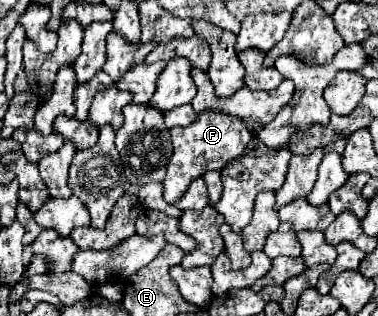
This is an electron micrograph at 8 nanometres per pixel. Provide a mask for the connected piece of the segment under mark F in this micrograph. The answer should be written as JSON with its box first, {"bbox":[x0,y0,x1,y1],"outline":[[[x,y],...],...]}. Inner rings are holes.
{"bbox":[163,111,253,203],"outline":[[[205,111],[197,117],[195,123],[191,123],[191,127],[171,129],[173,155],[163,181],[163,199],[167,203],[175,203],[175,199],[179,199],[187,191],[187,185],[195,177],[201,177],[211,169],[221,169],[231,159],[239,157],[251,139],[253,135],[247,131],[241,119],[235,119],[231,115],[219,115],[219,111]]]}

